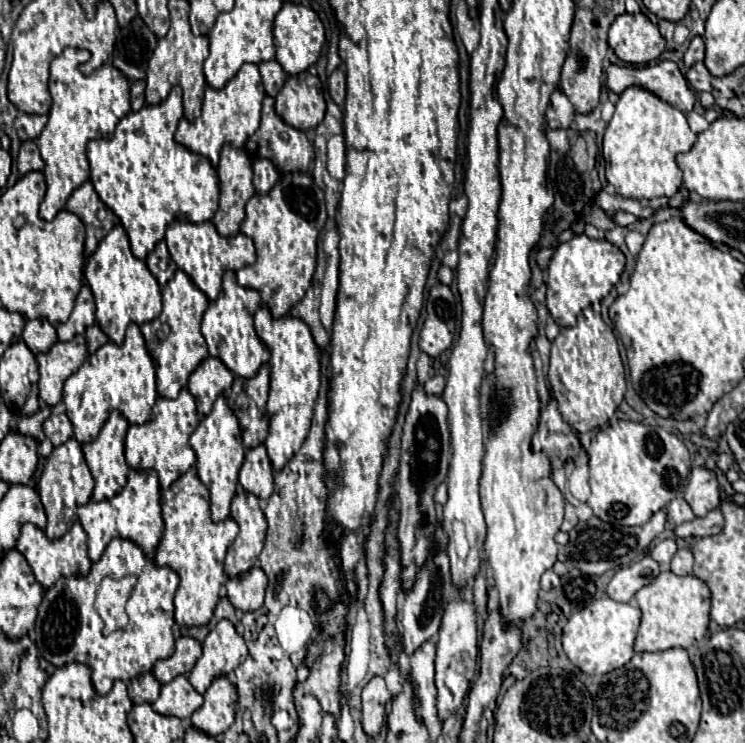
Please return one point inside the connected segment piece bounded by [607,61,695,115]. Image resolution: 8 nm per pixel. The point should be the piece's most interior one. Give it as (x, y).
(663, 78)

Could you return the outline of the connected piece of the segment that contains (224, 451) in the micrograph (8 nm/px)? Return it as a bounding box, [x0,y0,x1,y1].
[189,395,245,521]

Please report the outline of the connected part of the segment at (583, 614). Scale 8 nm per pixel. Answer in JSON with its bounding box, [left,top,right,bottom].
[563,595,641,675]

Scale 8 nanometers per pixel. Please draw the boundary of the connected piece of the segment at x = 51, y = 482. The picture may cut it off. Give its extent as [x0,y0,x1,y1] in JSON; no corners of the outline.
[39,439,93,539]

